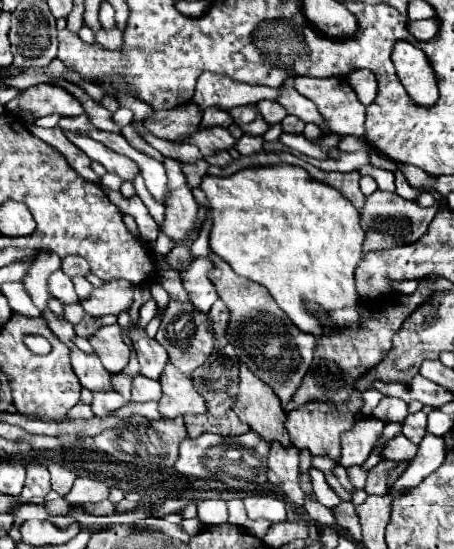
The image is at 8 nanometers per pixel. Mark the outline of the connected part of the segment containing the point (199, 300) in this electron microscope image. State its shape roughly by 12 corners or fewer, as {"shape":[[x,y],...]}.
{"shape":[[198,257],[182,273],[190,303],[210,311],[218,299],[208,277],[214,269],[210,257]]}

